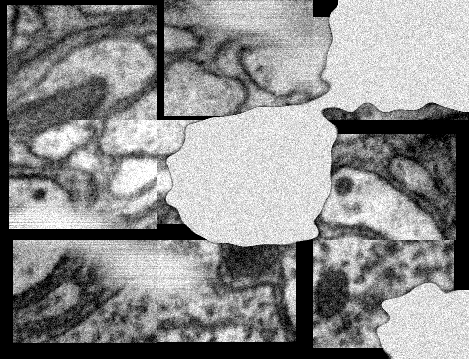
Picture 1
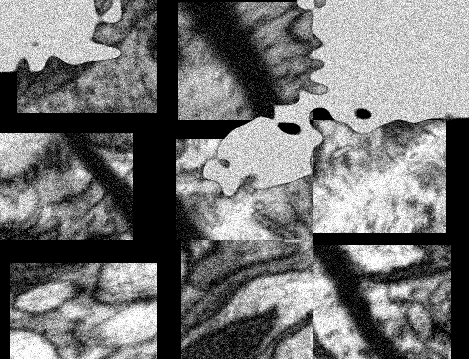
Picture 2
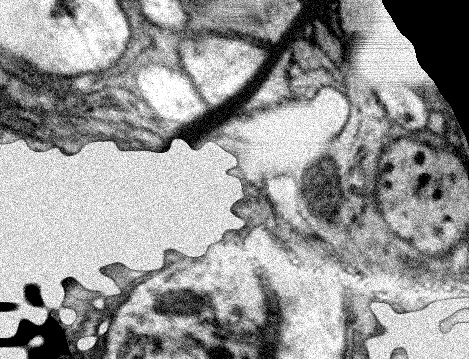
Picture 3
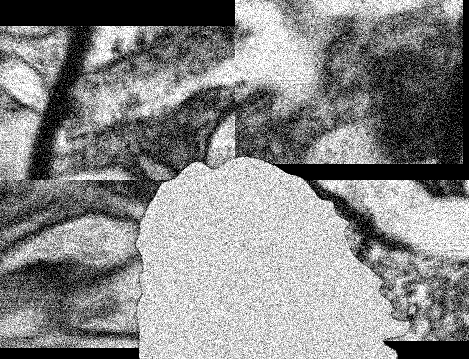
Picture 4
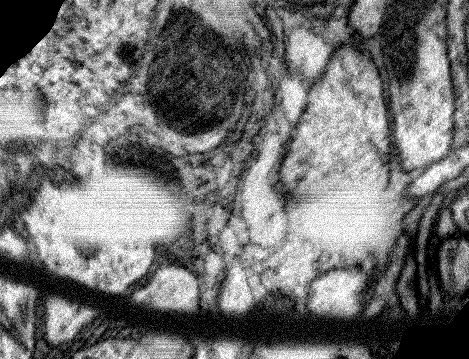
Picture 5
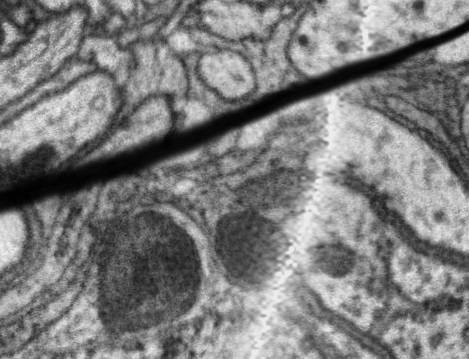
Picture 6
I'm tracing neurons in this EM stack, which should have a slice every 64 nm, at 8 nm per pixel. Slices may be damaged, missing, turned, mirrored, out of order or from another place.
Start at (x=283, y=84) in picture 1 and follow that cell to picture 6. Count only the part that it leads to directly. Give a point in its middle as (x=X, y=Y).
(x=230, y=74)

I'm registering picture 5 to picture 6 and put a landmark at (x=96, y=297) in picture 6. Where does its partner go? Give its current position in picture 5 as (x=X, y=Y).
(x=206, y=10)

